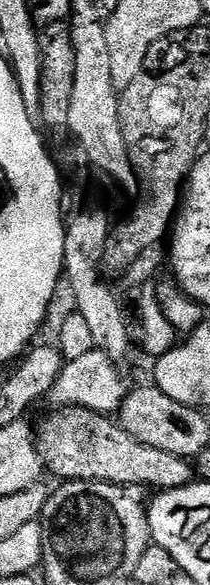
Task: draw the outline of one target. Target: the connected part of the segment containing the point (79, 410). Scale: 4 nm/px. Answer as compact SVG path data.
M60 407L35 426L36 449L49 474L65 481L101 481L111 485L139 485L152 491L181 489L194 480L194 465L187 457L158 451L138 443L111 416L83 407Z

